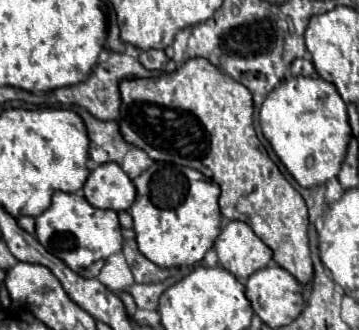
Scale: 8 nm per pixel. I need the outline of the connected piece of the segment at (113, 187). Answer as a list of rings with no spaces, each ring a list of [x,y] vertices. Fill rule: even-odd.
[[[99,164],[83,186],[83,194],[95,208],[109,208],[115,212],[129,210],[135,200],[135,186],[119,164]]]

